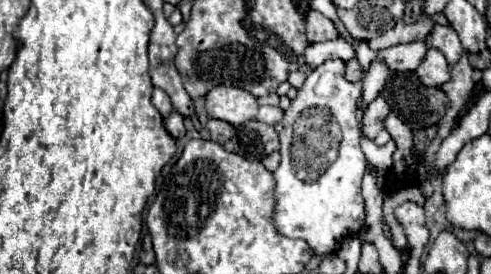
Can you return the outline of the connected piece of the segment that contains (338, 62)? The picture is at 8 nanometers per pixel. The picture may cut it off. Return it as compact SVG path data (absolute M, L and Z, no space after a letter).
M328 59L308 73L298 97L284 113L284 129L280 131L282 161L274 171L278 195L276 229L286 237L304 239L318 253L332 253L338 241L358 233L364 223L360 185L368 161L360 149L356 123L360 87L346 81L344 73L342 59Z

